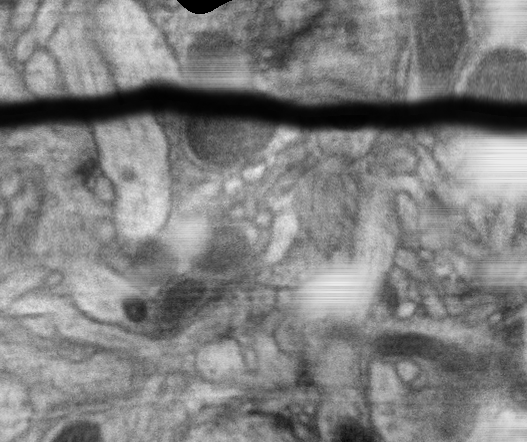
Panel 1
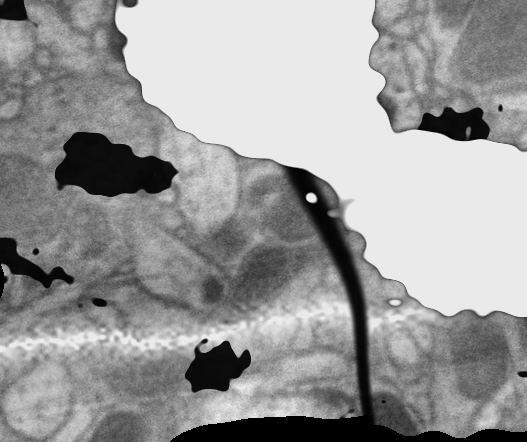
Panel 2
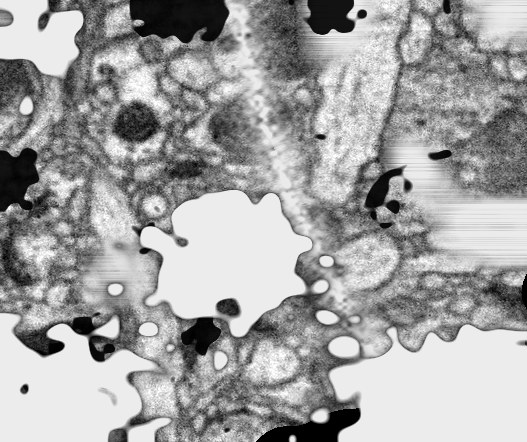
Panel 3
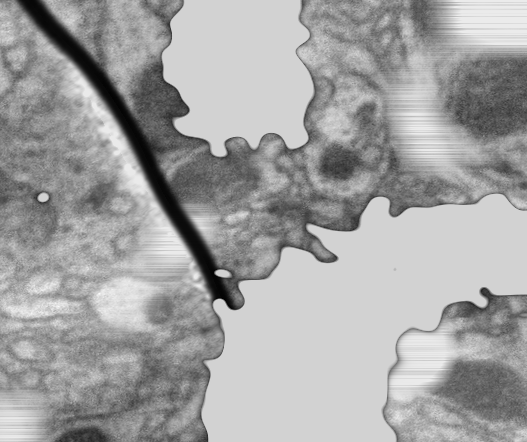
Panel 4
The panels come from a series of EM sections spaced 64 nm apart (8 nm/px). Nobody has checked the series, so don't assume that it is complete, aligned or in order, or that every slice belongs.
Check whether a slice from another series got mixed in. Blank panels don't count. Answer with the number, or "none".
none

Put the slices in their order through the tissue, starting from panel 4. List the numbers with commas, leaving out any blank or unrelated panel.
4, 3, 1, 2

